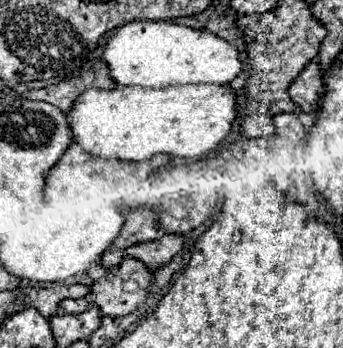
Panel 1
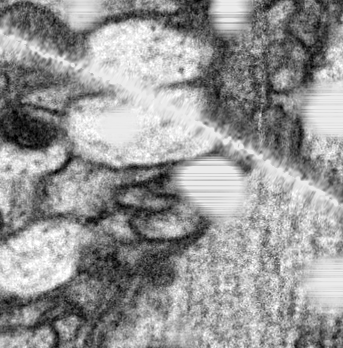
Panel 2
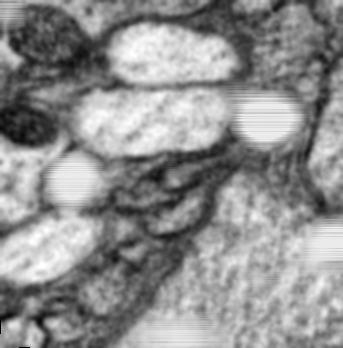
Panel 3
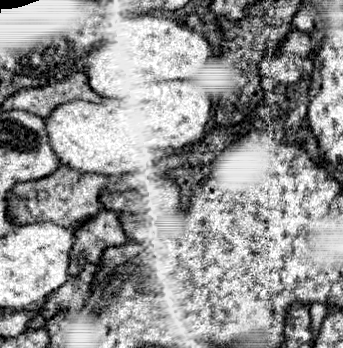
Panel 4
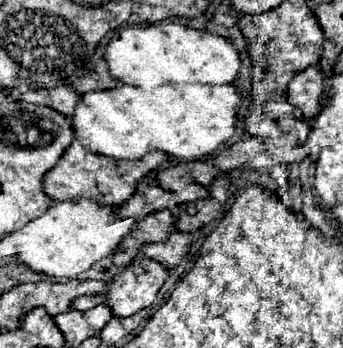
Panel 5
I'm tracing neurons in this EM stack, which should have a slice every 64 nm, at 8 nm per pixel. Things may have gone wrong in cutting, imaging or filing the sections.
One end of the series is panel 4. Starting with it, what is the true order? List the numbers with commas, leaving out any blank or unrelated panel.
4, 2, 3, 1, 5

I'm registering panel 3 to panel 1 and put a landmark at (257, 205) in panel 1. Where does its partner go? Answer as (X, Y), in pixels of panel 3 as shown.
(250, 209)

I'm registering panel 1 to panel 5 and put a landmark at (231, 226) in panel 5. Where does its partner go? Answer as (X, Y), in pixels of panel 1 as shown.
(225, 228)

